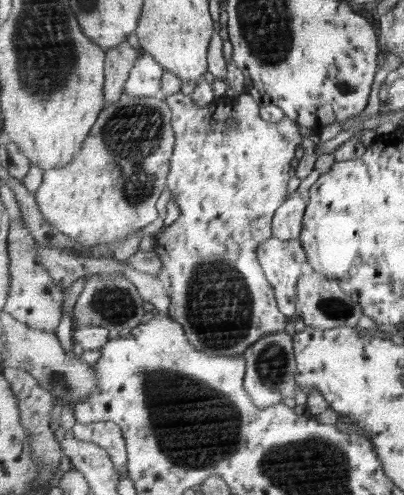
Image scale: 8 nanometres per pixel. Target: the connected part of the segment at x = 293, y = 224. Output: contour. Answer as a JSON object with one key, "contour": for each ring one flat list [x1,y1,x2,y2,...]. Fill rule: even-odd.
{"contour":[[301,192,289,194,288,200,275,213,272,236,284,241,299,239,307,207]]}

